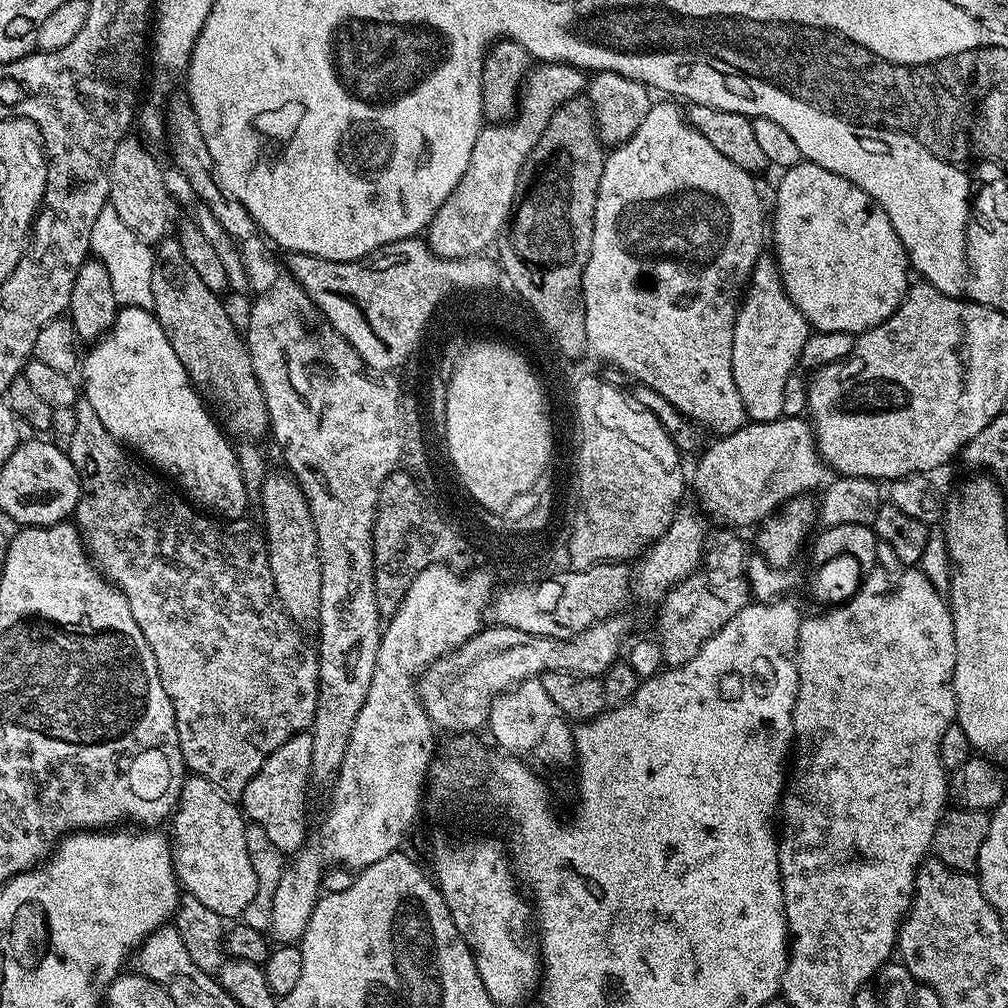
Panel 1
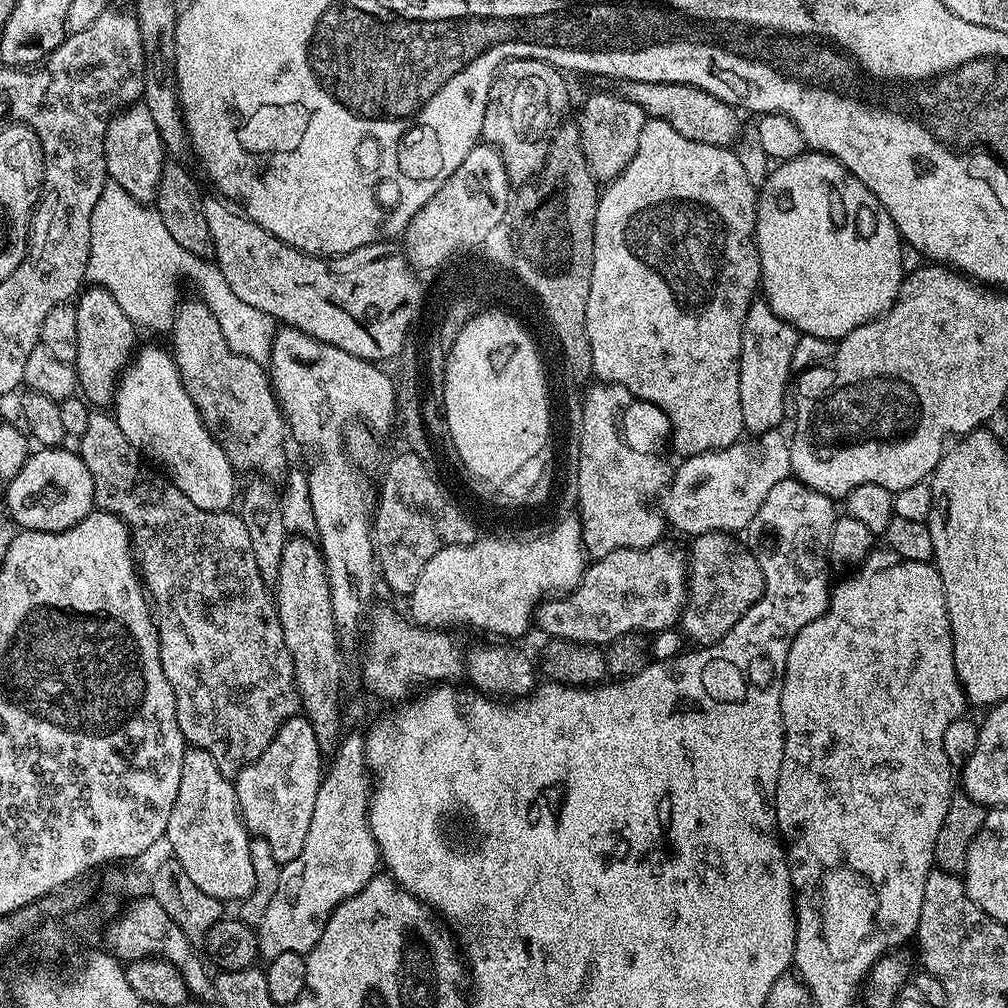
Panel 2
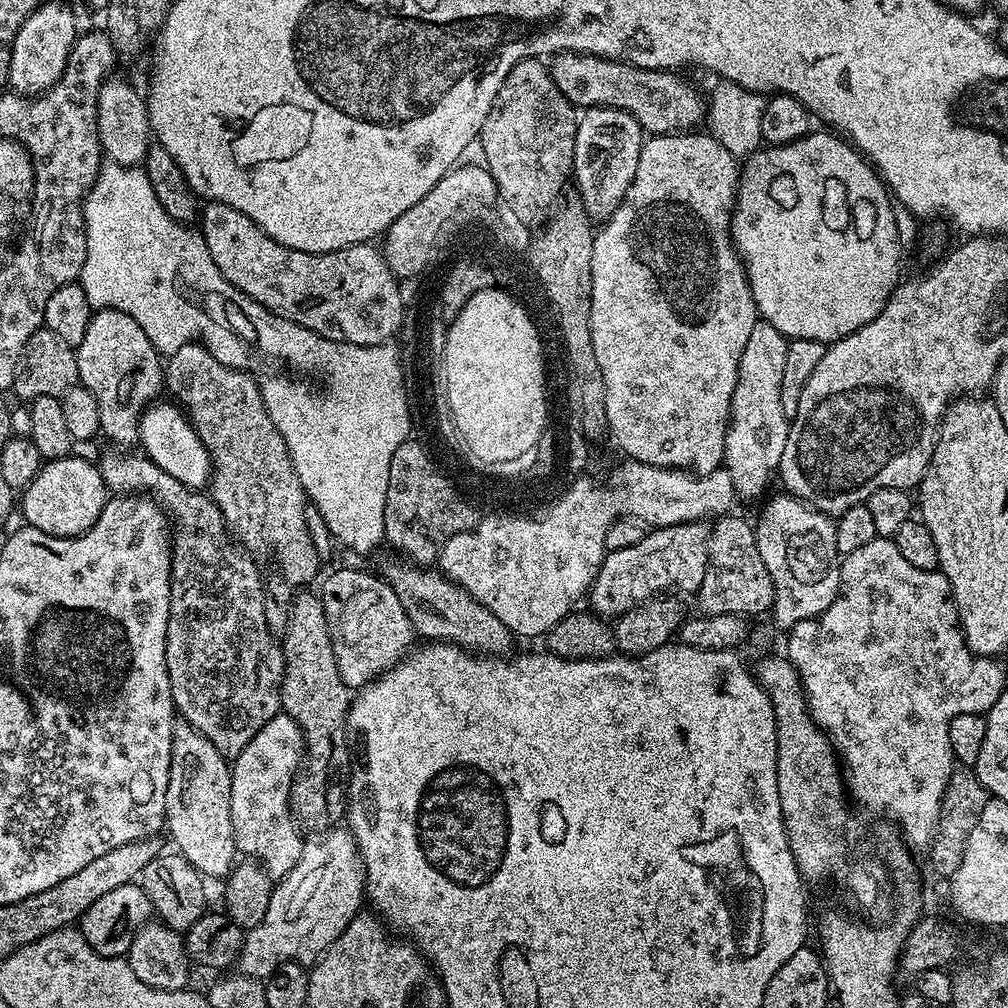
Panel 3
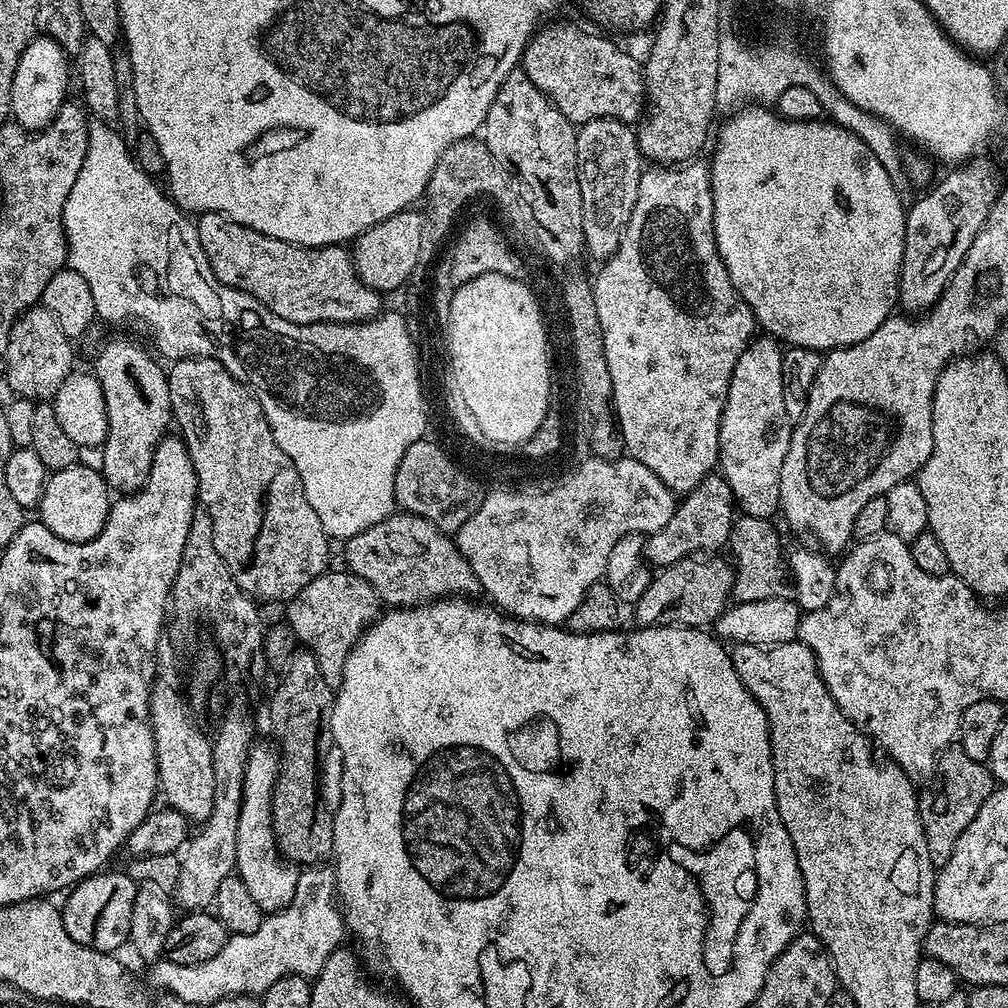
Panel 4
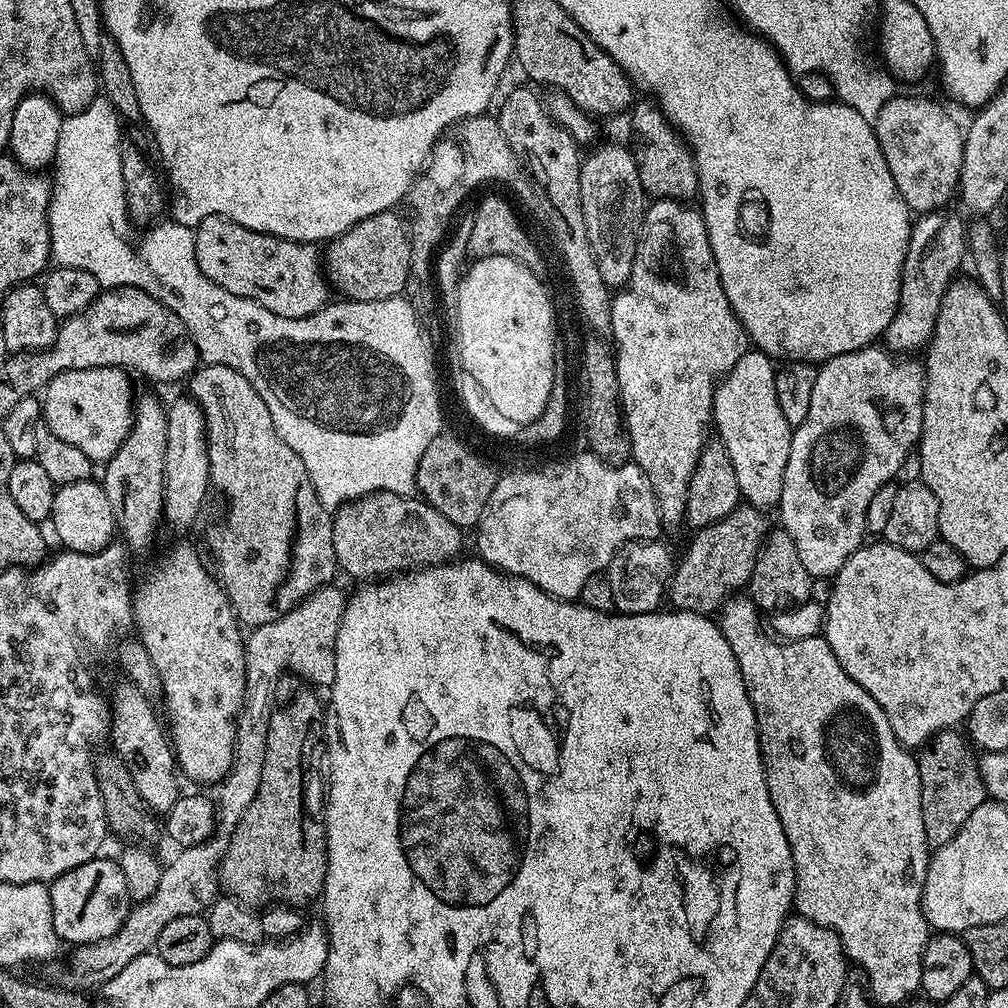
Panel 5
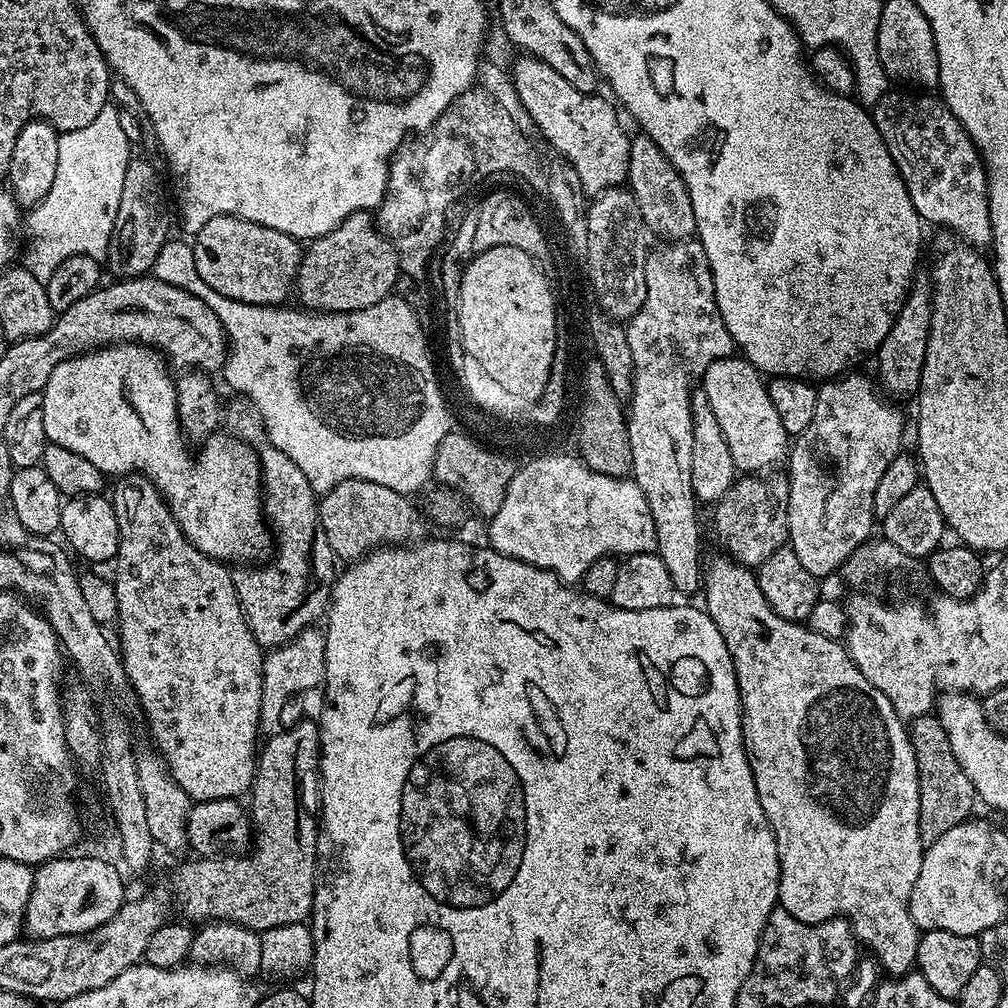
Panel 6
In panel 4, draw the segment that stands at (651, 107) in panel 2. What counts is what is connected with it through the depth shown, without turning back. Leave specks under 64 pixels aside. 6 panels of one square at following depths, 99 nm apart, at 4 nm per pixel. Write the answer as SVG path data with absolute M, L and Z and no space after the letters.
M548 24L536 29L528 45L524 48L522 70L562 114L574 125L582 125L598 118L620 120L629 126L635 125L646 111L644 94L644 70L639 59L635 60L628 52L623 52L612 40L595 36L576 24Z

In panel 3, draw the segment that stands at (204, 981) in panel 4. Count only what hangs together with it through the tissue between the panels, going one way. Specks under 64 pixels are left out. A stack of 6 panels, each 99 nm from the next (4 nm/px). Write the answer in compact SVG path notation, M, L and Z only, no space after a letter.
M329 826L325 832L311 838L305 839L298 866L294 866L294 870L290 870L285 876L279 877L278 883L273 887L270 906L266 906L266 918L262 918L258 926L247 929L238 957L238 968L243 975L266 978L278 966L291 960L305 966L315 964L352 919L361 915L360 903L365 903L366 900L364 863L360 857L360 848L354 842L351 832L344 826Z

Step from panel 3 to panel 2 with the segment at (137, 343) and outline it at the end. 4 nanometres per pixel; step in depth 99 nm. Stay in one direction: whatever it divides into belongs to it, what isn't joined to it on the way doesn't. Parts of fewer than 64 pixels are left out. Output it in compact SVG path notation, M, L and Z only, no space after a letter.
M85 287L75 297L74 303L78 314L78 358L74 365L76 382L83 399L89 405L104 410L115 401L120 374L128 367L137 347L138 328L130 318L126 318L122 306L114 302L114 294L105 288Z

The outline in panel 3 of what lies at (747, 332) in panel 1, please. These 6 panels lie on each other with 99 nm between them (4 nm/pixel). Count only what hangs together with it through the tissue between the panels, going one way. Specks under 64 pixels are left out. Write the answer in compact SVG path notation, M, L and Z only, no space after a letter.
M757 322L749 340L746 350L742 350L742 362L738 362L738 382L734 386L732 399L732 419L728 423L728 434L724 439L723 467L730 474L739 497L752 500L760 496L768 488L771 480L777 479L782 450L786 450L786 438L790 427L790 414L782 406L782 374L786 367L786 350L788 337L783 336L774 326Z

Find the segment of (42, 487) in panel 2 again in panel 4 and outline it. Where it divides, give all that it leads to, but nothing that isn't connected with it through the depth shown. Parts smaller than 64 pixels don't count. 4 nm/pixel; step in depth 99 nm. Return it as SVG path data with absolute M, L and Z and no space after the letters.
M77 462L66 470L58 470L49 475L38 505L38 520L47 526L50 534L58 534L58 538L71 544L81 544L93 540L99 534L108 517L109 507L110 489L103 475L97 469L95 472L87 468L84 462Z

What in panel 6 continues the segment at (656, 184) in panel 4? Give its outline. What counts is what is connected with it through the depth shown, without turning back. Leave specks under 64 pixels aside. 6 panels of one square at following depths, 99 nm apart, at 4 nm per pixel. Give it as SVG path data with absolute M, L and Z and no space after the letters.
M687 238L661 243L661 248L653 247L646 258L646 302L627 321L626 335L630 342L630 354L634 357L634 376L632 378L632 394L626 404L628 417L628 437L630 438L630 458L632 459L631 479L635 480L642 494L646 494L646 502L650 506L650 514L654 518L654 534L656 535L656 552L666 562L666 570L670 570L670 578L674 582L677 593L699 593L702 588L702 560L700 564L700 516L696 513L698 501L692 485L692 471L690 461L694 450L694 430L692 429L692 415L690 414L690 398L694 382L703 377L706 366L722 356L733 355L734 345L730 330L726 330L726 322L722 322L722 314L718 310L718 302L714 294L714 278L710 270L710 262L706 258L706 250L702 250L702 242L698 238Z

